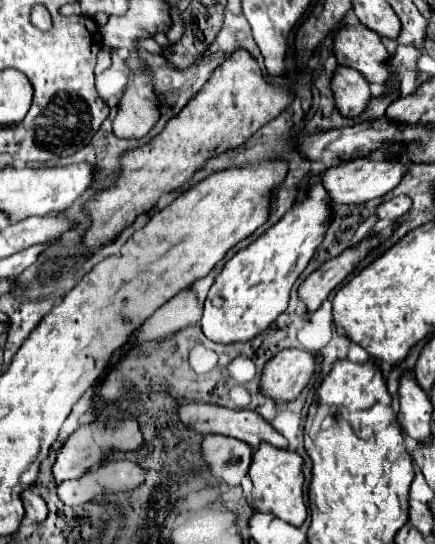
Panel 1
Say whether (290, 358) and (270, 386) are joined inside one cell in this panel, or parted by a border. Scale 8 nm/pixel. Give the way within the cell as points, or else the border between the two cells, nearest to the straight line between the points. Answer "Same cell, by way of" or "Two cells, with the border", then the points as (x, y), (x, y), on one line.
Same cell, by way of (275, 372)

